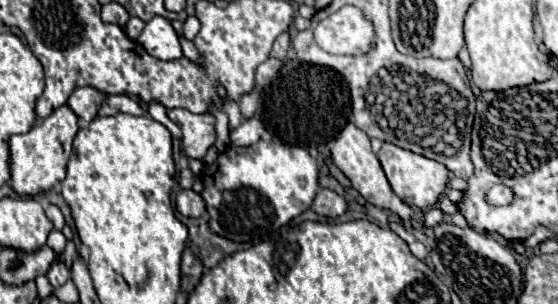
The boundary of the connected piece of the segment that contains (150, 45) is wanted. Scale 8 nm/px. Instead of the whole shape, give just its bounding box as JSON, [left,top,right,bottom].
[139,16,183,60]

